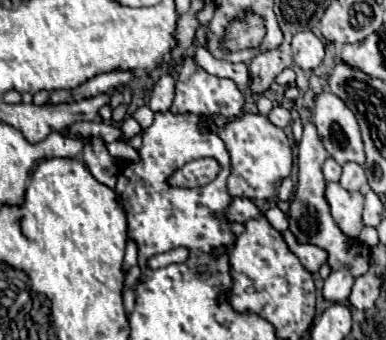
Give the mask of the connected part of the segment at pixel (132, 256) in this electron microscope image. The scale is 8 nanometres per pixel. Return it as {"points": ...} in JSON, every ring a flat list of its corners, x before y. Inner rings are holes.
{"points":[[132,240,127,242,126,251,124,255,123,268,128,271,132,266,138,262,138,249,136,243]]}

